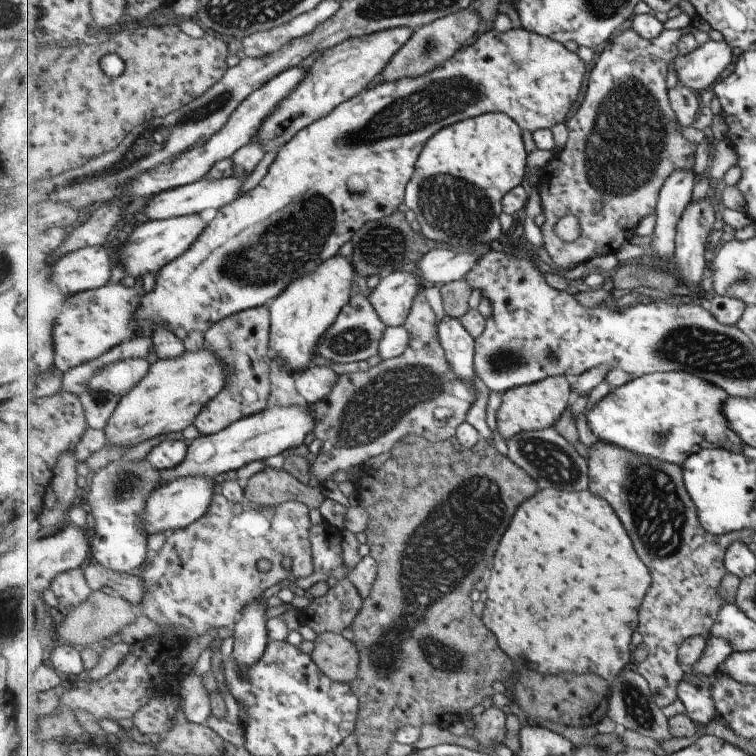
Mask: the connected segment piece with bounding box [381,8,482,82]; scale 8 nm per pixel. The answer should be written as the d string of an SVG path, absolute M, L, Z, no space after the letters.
M467 8L417 28L407 44L400 48L400 51L385 67L381 74L383 81L395 82L400 78L427 74L448 61L459 49L463 49L463 46L467 46L471 42L471 38L481 30L481 25L479 14Z

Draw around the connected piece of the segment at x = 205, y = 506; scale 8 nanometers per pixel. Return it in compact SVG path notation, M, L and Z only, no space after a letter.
M183 477L167 484L161 484L148 498L145 505L144 517L142 520L146 525L147 534L155 532L175 532L191 526L201 517L206 515L213 497L219 492L219 489L213 488L213 481L207 477Z

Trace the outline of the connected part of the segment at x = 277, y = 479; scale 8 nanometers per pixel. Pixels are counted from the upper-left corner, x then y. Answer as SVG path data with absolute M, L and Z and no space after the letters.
M267 467L265 470L258 472L253 478L248 480L243 494L245 501L261 507L274 507L289 501L298 501L303 502L309 509L319 509L325 501L325 497L318 487L307 486L284 468L275 469Z

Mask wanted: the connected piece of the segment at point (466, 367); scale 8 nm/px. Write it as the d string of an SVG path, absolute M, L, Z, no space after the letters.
M447 314L439 322L439 335L453 370L460 379L471 381L476 374L476 339L467 332L461 319Z

